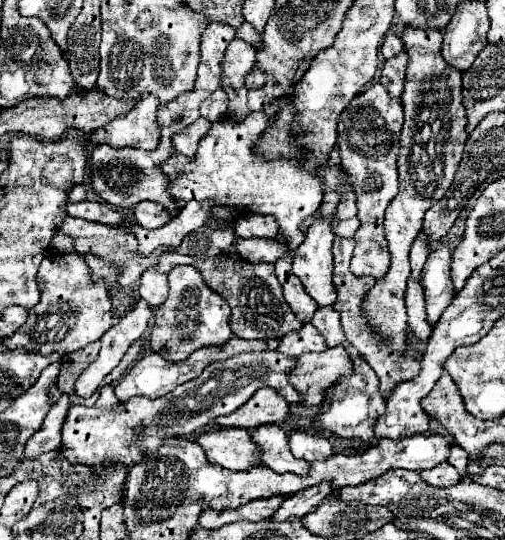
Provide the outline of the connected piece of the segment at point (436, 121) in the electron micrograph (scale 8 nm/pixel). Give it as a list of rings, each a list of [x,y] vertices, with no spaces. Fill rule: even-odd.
[[[405,29],[403,37],[401,37],[405,51],[409,53],[409,65],[407,65],[407,77],[405,77],[405,91],[401,95],[401,103],[405,109],[405,123],[401,129],[401,153],[397,159],[397,167],[399,167],[399,193],[395,195],[395,199],[389,203],[387,211],[385,211],[385,235],[389,241],[389,251],[391,251],[391,267],[387,271],[387,277],[381,277],[375,281],[375,285],[371,287],[371,291],[365,295],[365,299],[361,301],[361,313],[367,319],[367,323],[371,325],[373,333],[379,335],[381,343],[387,343],[387,347],[393,353],[403,355],[407,351],[407,311],[405,311],[405,283],[409,279],[409,249],[411,243],[415,241],[415,237],[421,233],[421,225],[423,225],[423,215],[425,211],[437,203],[445,191],[449,189],[453,175],[459,167],[461,155],[463,155],[463,145],[467,141],[467,133],[465,133],[465,125],[467,125],[467,117],[465,117],[465,109],[461,105],[461,71],[457,71],[455,67],[447,65],[441,57],[441,41],[443,41],[443,33],[441,31],[423,31],[423,29]]]

